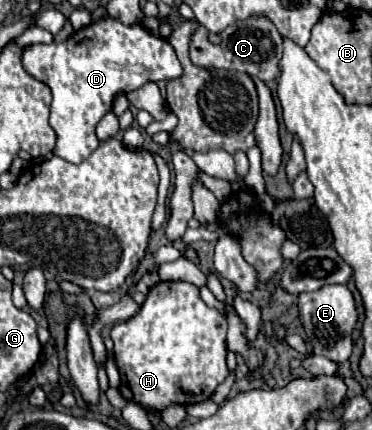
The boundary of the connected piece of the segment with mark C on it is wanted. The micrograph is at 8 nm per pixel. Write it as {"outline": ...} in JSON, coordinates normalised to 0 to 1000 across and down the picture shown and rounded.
{"outline":[[[669,37],[669,47],[637,47],[632,56],[605,65],[605,74],[594,74],[589,88],[594,98],[573,102],[562,93],[562,70],[530,51],[530,65],[513,84],[513,112],[508,112],[513,144],[540,158],[605,158],[605,163],[659,167],[707,191],[739,186],[750,177],[745,144],[761,121],[755,79],[745,74],[745,65],[718,37]]]}

